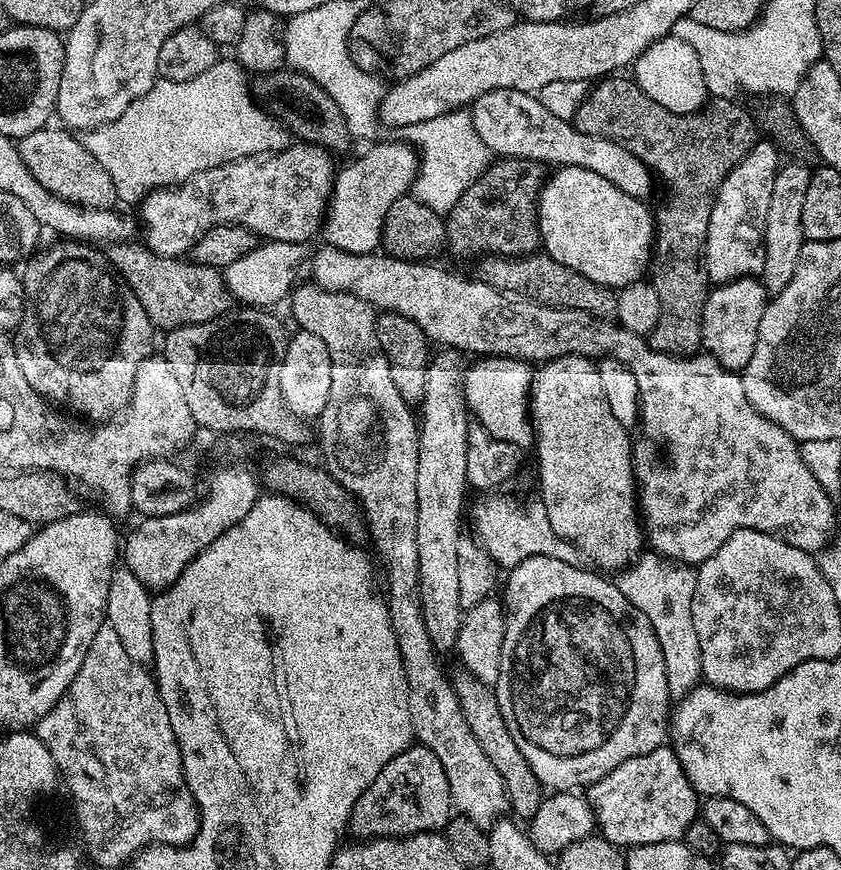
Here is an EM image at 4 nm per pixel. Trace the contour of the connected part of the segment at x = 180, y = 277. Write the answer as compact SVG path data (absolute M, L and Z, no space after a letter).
M140 242L109 244L106 255L116 275L128 285L134 298L142 302L142 310L146 310L153 329L171 330L210 322L233 307L234 299L219 268L194 264L188 258L159 256Z

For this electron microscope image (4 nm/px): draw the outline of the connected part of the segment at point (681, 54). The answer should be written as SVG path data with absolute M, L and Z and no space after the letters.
M669 34L653 42L635 59L635 68L635 84L650 98L654 98L658 106L674 114L689 115L699 112L709 99L710 93L704 81L702 65L698 63L698 54L694 54L694 46L686 46L682 38L674 38Z

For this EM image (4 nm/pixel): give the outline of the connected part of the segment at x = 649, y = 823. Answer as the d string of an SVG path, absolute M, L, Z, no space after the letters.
M672 746L655 748L650 750L650 754L642 754L638 758L622 762L622 766L614 766L614 770L606 774L606 778L588 785L586 799L588 805L592 807L593 814L596 815L599 835L625 849L633 848L636 844L683 840L690 822L698 818L702 808L696 787L690 782L690 778L686 778L682 762L678 762L676 749Z

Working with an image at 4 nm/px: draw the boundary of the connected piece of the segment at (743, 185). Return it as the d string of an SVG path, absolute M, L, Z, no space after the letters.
M767 138L757 139L756 145L736 163L720 183L716 200L710 210L710 226L704 239L702 263L704 272L713 285L729 284L744 276L759 277L764 270L764 231L766 213L770 211L770 197L774 195L774 178L782 164L782 156L775 144Z

